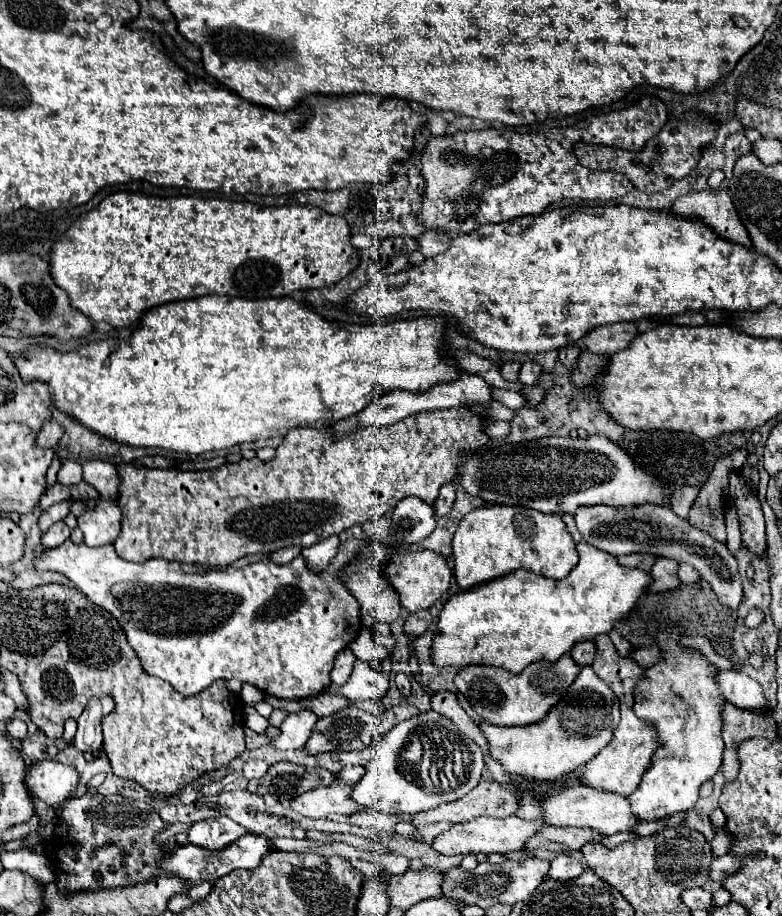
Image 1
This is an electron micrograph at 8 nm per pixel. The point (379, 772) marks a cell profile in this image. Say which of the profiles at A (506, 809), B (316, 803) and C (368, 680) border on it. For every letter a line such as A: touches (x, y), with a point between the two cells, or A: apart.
A: touches (448, 801)
B: touches (353, 799)
C: apart

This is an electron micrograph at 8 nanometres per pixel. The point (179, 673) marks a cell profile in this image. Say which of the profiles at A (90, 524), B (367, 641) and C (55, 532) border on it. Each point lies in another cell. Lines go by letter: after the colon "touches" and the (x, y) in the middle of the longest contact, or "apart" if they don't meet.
A: touches (97, 546)
B: touches (356, 636)
C: touches (59, 545)

